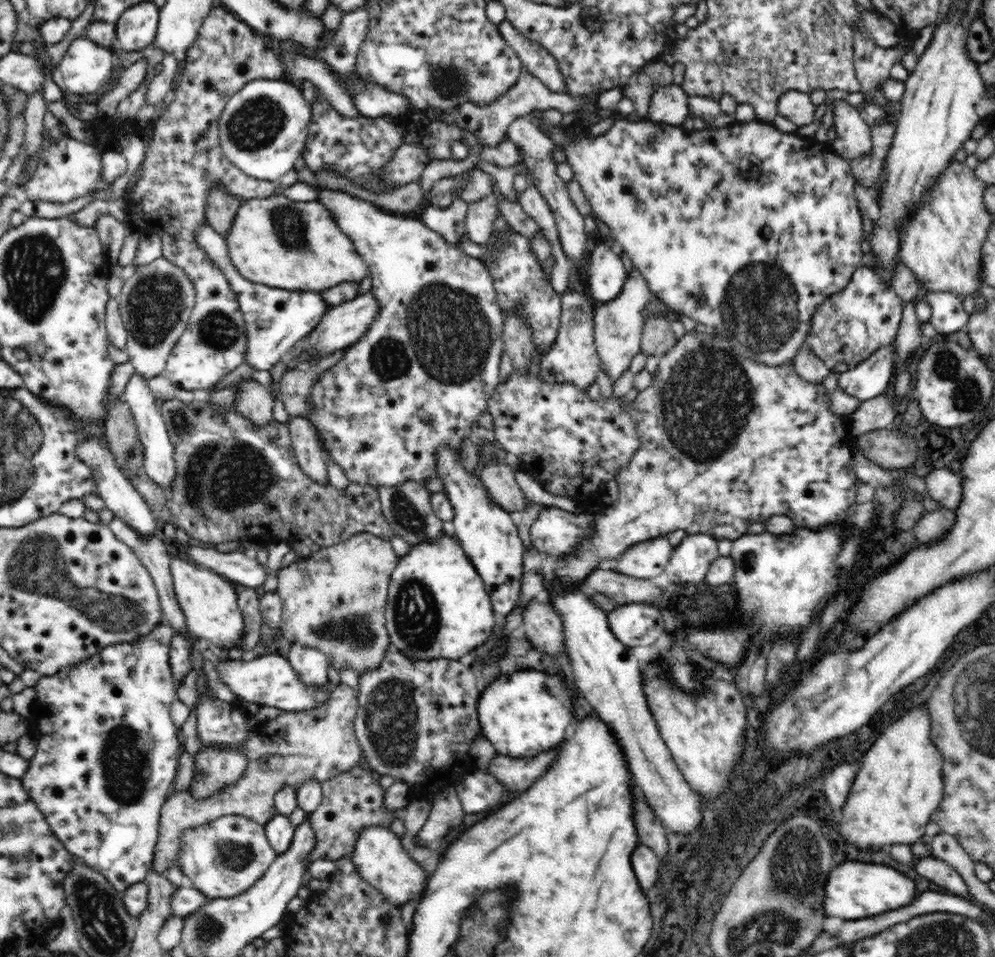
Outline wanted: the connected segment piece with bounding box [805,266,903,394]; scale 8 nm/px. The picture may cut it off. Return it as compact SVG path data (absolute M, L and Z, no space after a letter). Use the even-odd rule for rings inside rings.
M866 266L857 268L840 292L831 294L818 305L805 342L830 370L822 382L826 393L831 394L838 386L840 374L856 366L877 348L894 343L902 313L903 302L896 291L882 281L876 270Z

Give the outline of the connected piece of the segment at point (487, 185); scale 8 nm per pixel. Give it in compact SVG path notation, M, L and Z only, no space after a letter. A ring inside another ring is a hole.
M472 167L459 175L438 180L428 191L428 201L430 205L434 204L441 209L449 207L455 199L462 199L470 204L489 196L494 182L492 174L480 167Z

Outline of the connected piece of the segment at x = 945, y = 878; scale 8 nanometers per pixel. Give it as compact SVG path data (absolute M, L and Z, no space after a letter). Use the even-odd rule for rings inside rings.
M933 855L917 858L913 864L913 869L921 877L947 889L950 894L964 899L968 899L969 896L972 897L960 873L953 866Z

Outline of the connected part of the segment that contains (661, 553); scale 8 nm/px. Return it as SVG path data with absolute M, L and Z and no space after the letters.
M665 536L635 544L622 553L614 571L628 576L649 579L665 571L673 551Z

